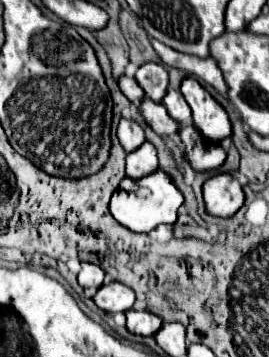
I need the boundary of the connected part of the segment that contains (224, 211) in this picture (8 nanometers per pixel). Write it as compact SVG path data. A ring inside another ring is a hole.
M230 173L212 175L204 187L206 211L214 217L232 217L244 203L244 191Z

